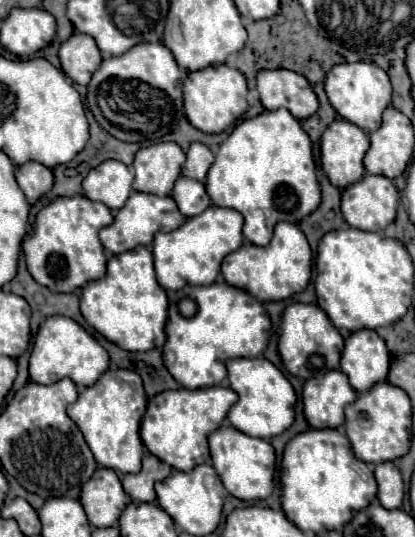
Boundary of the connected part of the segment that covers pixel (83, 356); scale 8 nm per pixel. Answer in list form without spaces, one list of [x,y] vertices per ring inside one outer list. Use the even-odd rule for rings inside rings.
[[[49,316],[35,338],[29,358],[29,376],[37,384],[55,384],[61,378],[71,378],[77,386],[91,386],[109,368],[107,350],[73,318]]]

